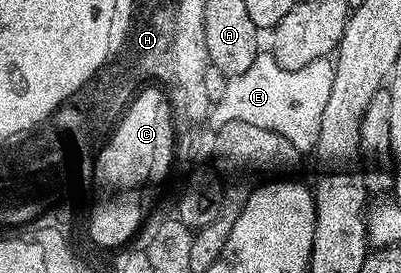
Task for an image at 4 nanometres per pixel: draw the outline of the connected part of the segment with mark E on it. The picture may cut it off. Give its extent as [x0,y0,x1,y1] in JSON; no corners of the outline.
[207,52,334,154]

